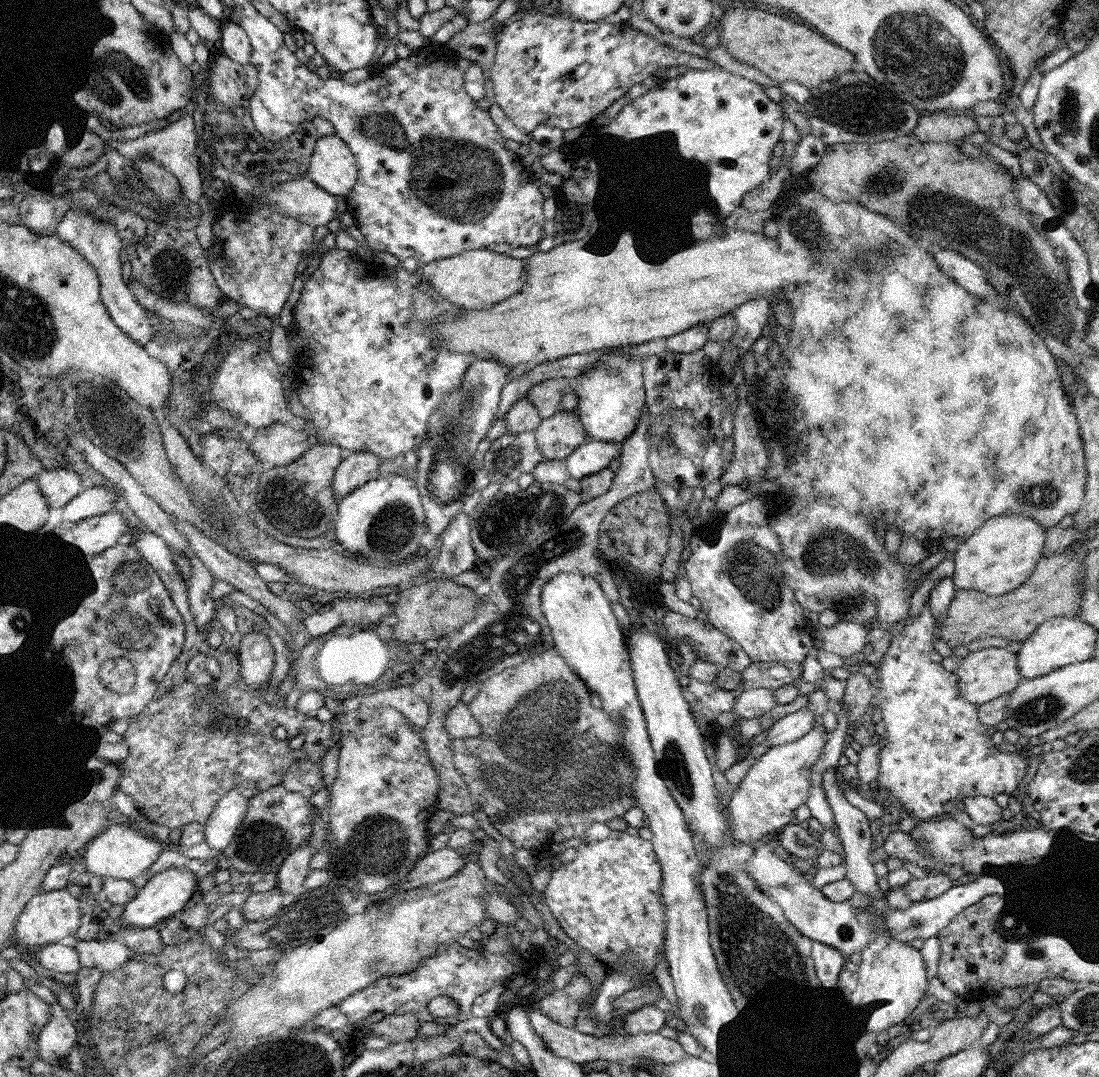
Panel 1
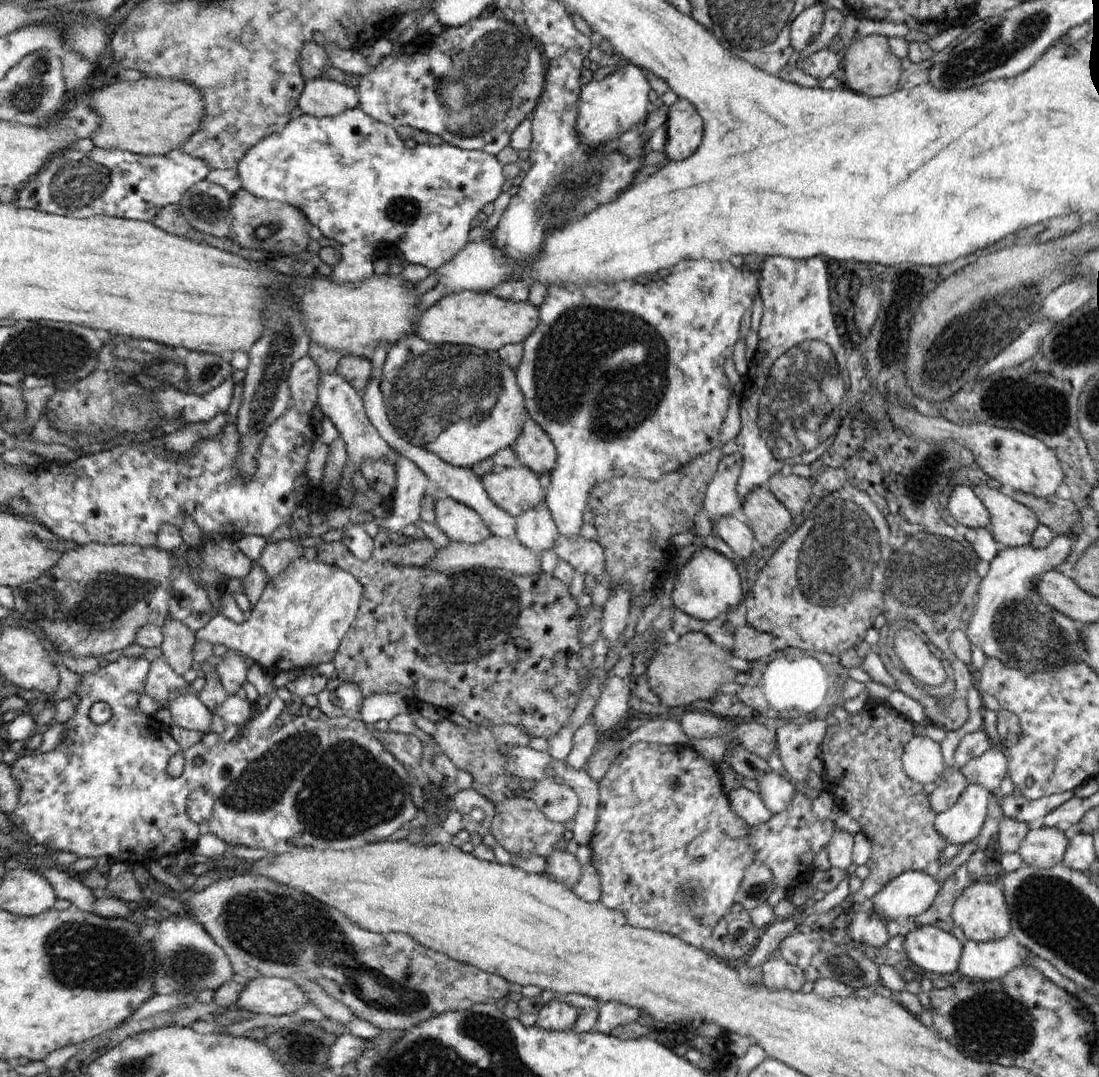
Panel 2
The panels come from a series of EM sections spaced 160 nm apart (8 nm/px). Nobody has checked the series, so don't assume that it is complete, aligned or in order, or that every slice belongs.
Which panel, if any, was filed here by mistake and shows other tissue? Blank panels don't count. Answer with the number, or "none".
none

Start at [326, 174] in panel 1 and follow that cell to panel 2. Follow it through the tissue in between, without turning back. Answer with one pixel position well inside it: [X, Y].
[684, 129]

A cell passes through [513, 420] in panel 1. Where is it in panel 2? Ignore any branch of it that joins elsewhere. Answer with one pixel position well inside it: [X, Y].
[534, 527]

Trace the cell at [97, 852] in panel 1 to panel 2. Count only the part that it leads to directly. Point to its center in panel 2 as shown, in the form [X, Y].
[961, 824]

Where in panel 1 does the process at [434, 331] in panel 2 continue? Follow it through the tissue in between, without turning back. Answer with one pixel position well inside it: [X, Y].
[476, 279]

